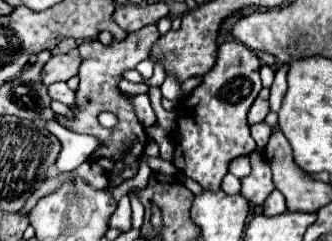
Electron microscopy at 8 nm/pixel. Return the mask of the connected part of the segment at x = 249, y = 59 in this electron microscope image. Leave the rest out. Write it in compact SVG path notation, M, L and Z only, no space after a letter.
M228 41L220 45L216 65L210 73L206 73L202 85L178 103L178 127L174 131L172 163L186 177L198 181L202 189L218 191L224 175L228 173L228 163L234 157L250 155L256 149L246 115L260 89L260 59L246 45Z

